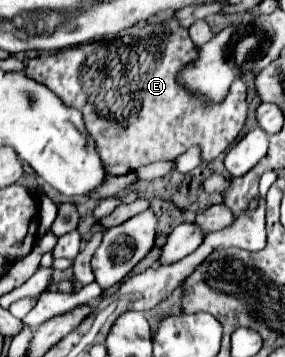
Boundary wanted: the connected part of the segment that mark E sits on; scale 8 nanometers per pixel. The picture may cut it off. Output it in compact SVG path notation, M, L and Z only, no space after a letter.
M171 16L165 22L165 32L157 32L149 38L139 36L121 36L107 44L91 44L91 46L75 46L65 48L55 54L43 54L29 60L25 74L33 80L39 80L49 90L53 90L67 106L81 108L85 116L85 126L93 134L97 152L111 174L127 174L141 166L147 166L157 160L173 160L181 156L191 146L199 144L203 150L203 160L209 162L225 152L241 132L247 116L245 102L245 82L243 78L233 80L229 94L219 104L209 104L197 96L191 96L181 84L177 84L177 74L197 60L197 48L189 38L189 32L179 26L179 22Z

